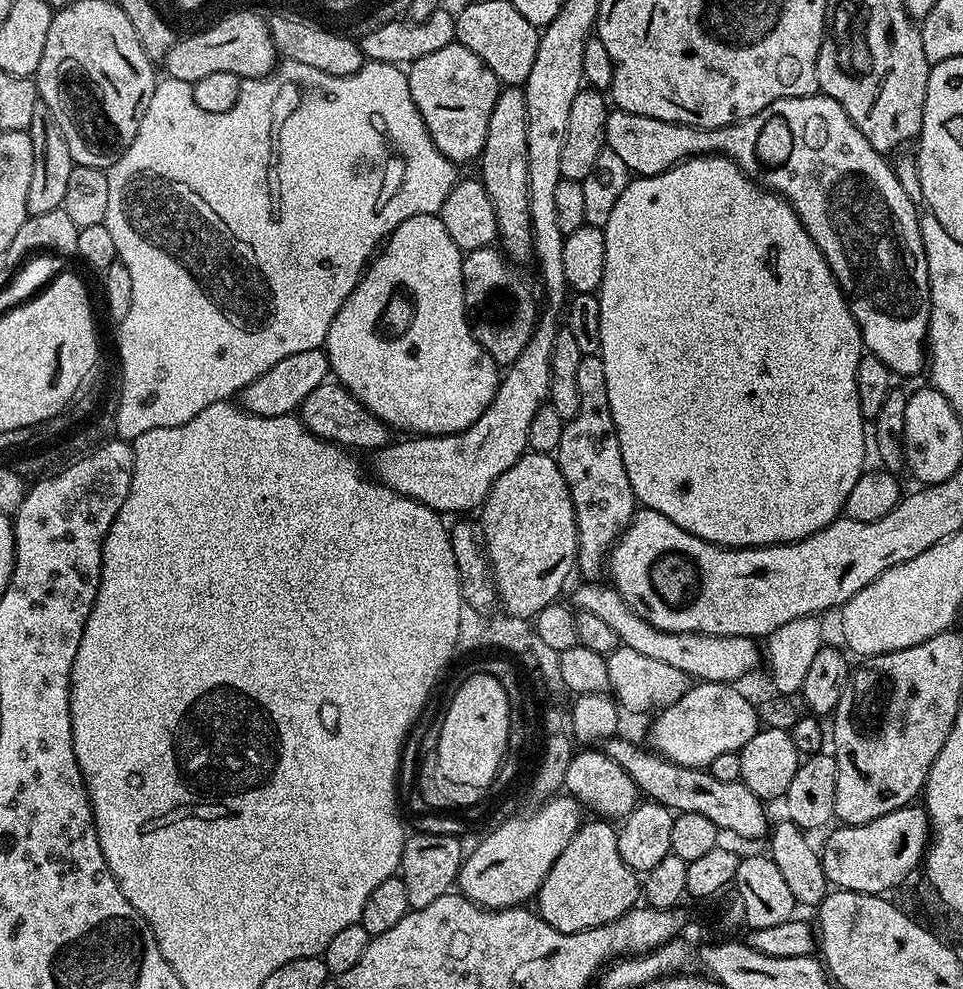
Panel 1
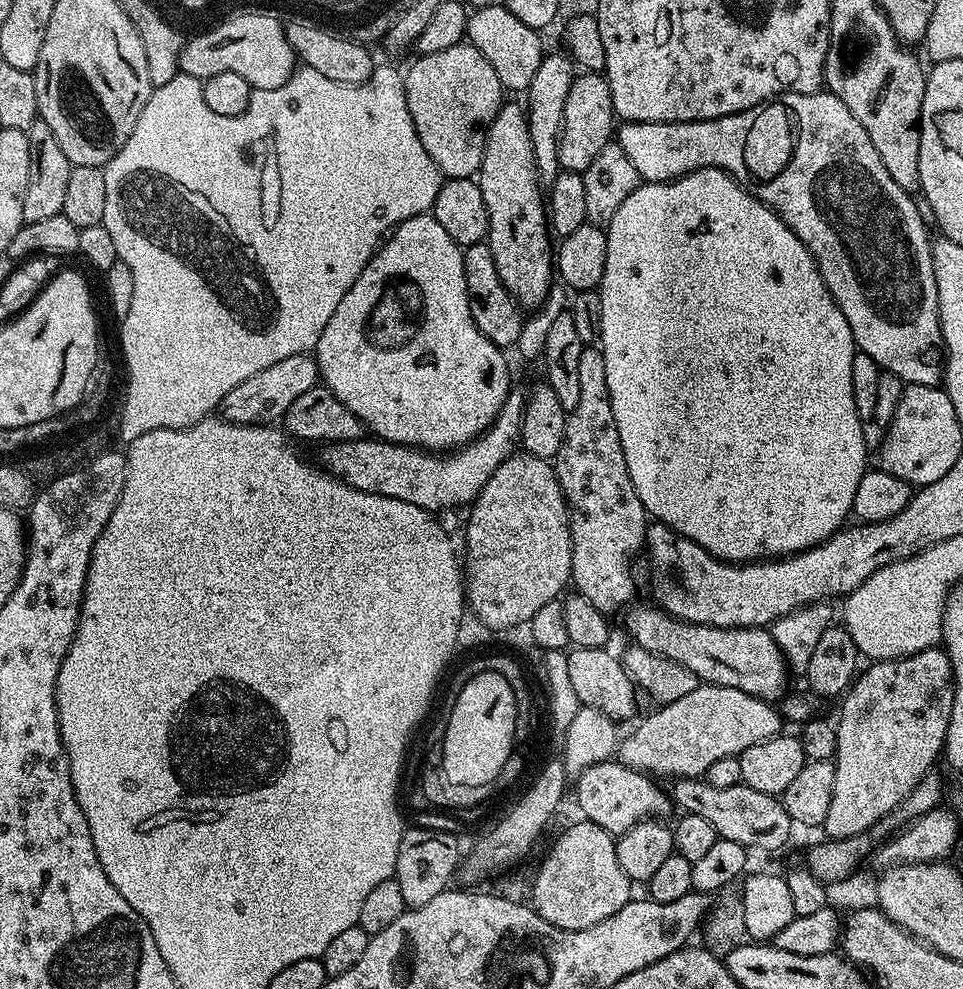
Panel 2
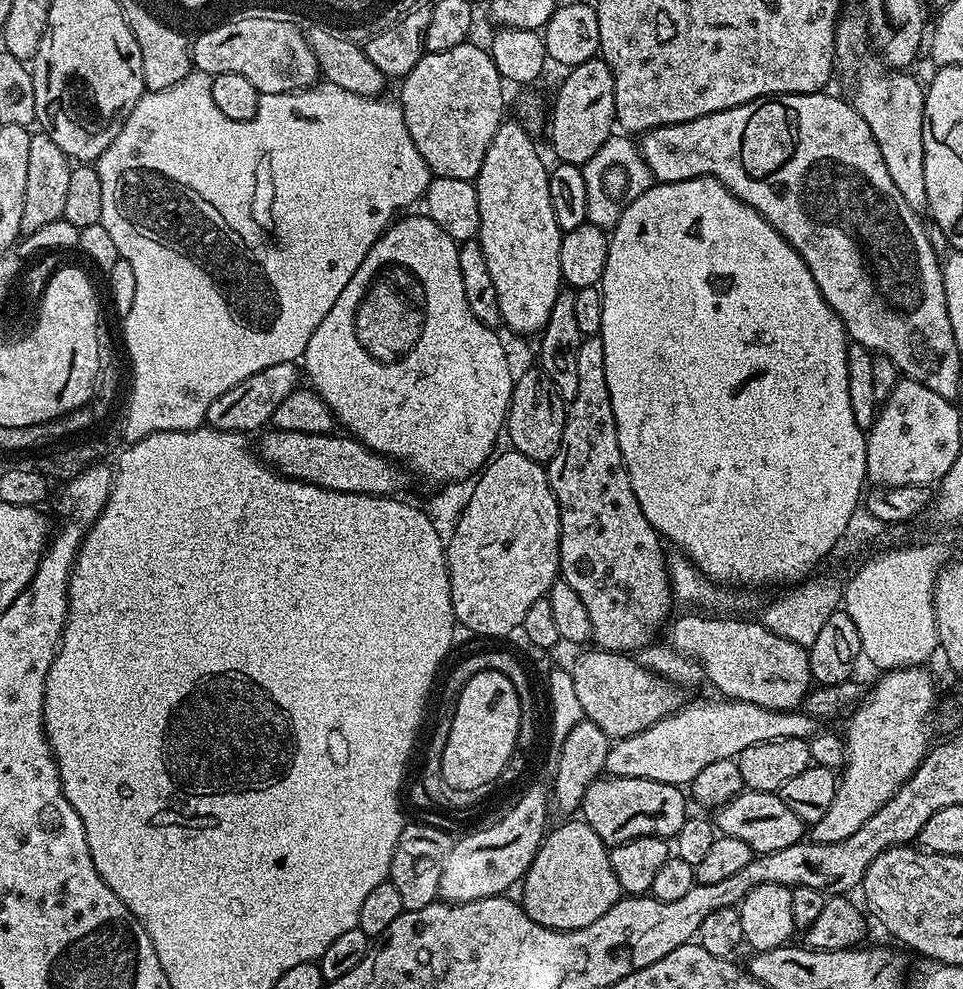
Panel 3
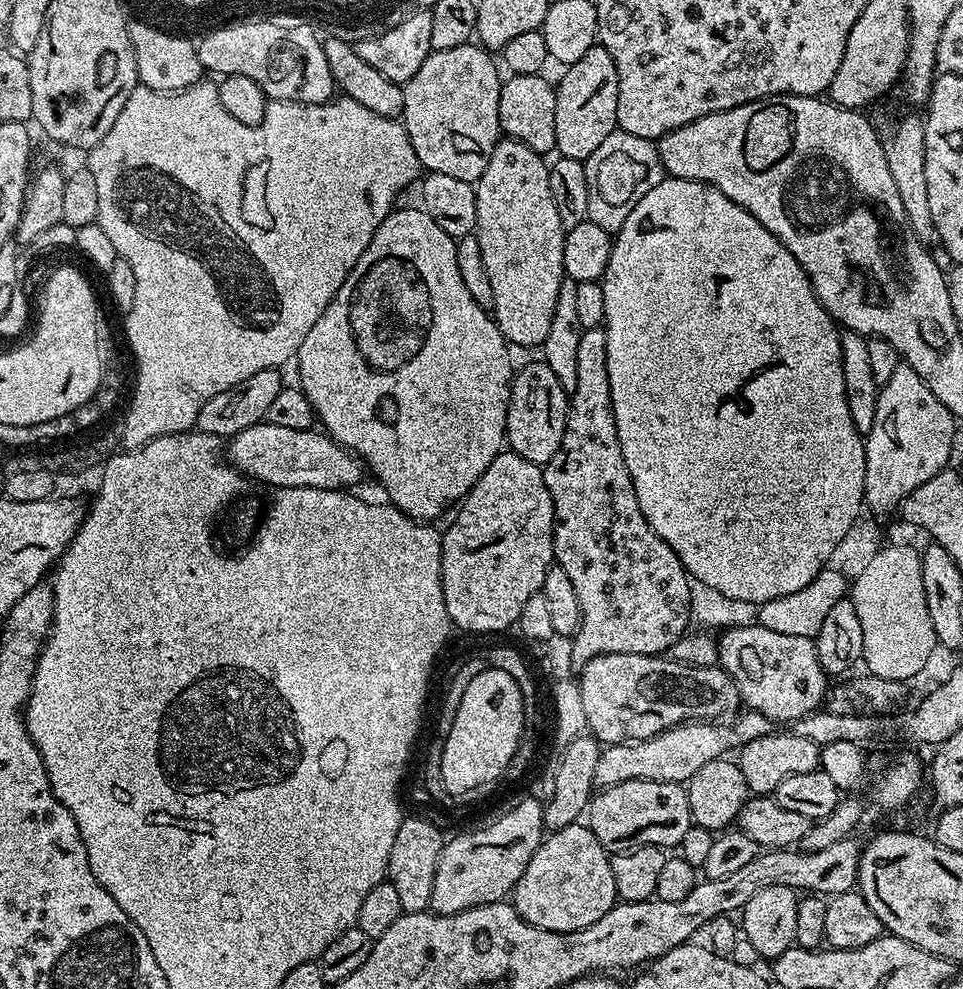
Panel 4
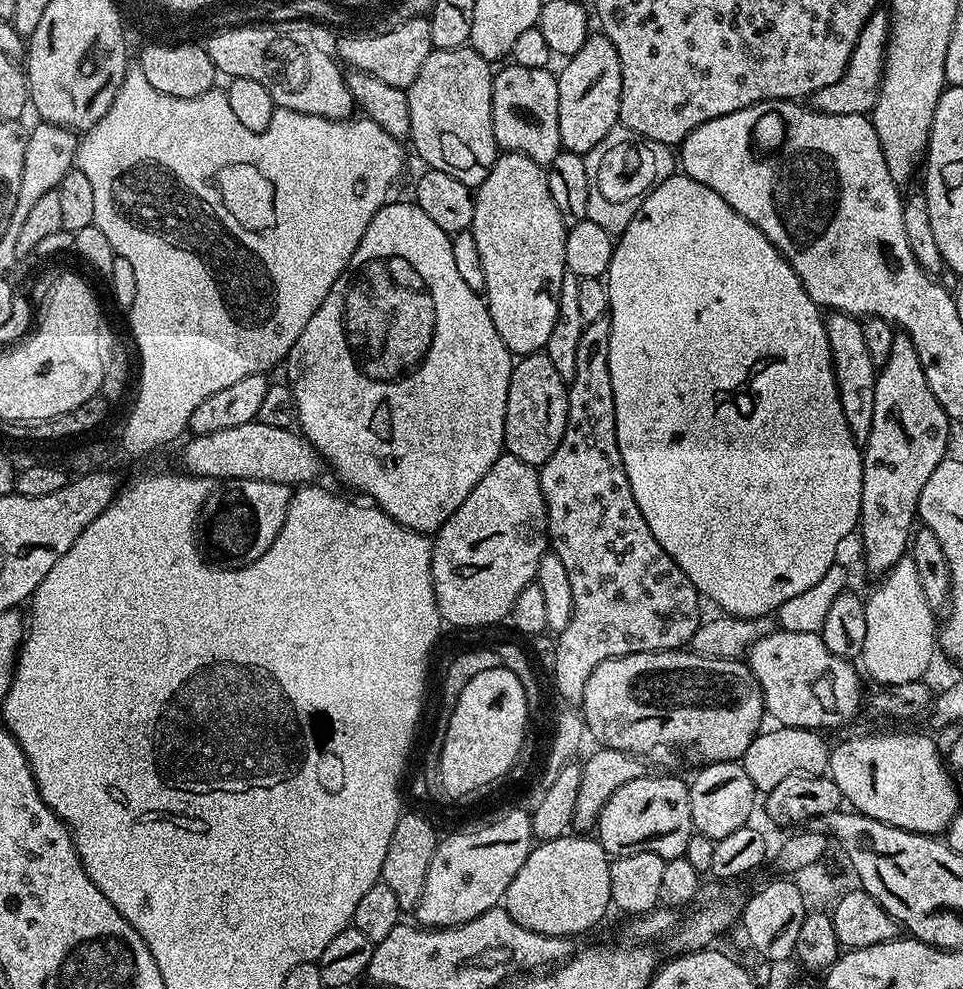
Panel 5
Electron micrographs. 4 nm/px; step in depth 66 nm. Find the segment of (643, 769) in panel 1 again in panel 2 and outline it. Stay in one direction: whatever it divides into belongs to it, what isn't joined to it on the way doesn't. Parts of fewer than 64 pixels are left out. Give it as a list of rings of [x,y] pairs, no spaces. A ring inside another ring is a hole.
[[[679,777],[673,784],[673,788],[670,788],[673,803],[686,814],[694,813],[704,818],[714,826],[719,839],[738,842],[750,850],[778,850],[790,838],[792,823],[783,803],[777,797],[762,794],[743,782],[732,787],[716,787],[710,786],[702,778]]]

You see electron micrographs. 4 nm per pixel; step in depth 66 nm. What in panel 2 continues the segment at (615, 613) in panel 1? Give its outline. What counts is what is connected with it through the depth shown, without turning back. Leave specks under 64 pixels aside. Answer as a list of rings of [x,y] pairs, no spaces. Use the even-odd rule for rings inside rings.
[[[659,606],[636,607],[623,609],[622,617],[629,641],[642,646],[642,650],[657,652],[659,656],[686,666],[686,670],[694,670],[696,677],[706,684],[730,686],[769,702],[785,695],[789,687],[789,663],[768,628],[719,628],[688,624]]]

